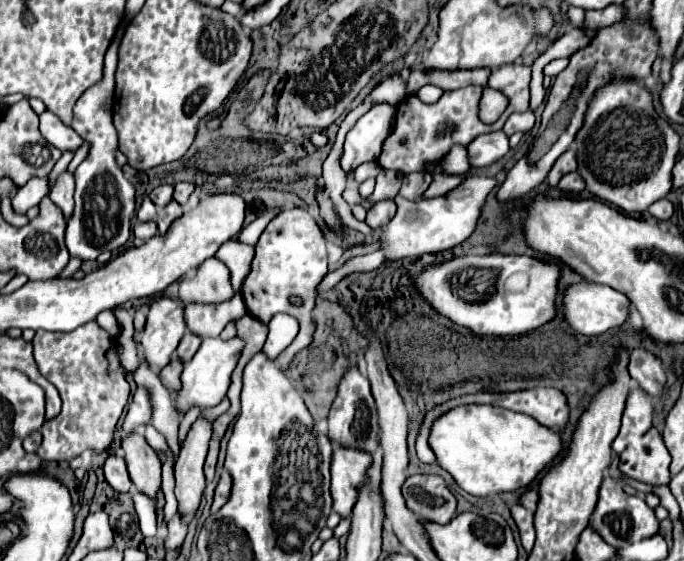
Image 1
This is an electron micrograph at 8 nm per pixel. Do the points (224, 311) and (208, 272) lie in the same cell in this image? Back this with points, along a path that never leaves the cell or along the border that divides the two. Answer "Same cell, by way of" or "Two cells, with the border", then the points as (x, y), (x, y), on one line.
Two cells, with the border (184, 305), (193, 302), (203, 304), (218, 304), (219, 302), (229, 300), (229, 298), (232, 298), (236, 293)

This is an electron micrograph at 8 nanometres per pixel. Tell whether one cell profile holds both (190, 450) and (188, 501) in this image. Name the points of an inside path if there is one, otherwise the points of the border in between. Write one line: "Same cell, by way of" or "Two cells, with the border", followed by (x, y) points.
Same cell, by way of (183, 476)

